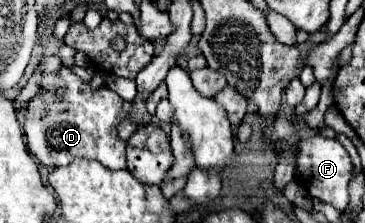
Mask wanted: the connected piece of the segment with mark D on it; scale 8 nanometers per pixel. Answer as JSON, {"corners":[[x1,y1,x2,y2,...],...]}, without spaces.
{"corners":[[66,66,56,74,62,80,62,92,40,90,28,102,24,112,24,132,30,154,48,168,68,166,72,158,96,158,112,170,126,168,128,142,118,136,118,122,124,114,126,102,106,86,94,90]]}

